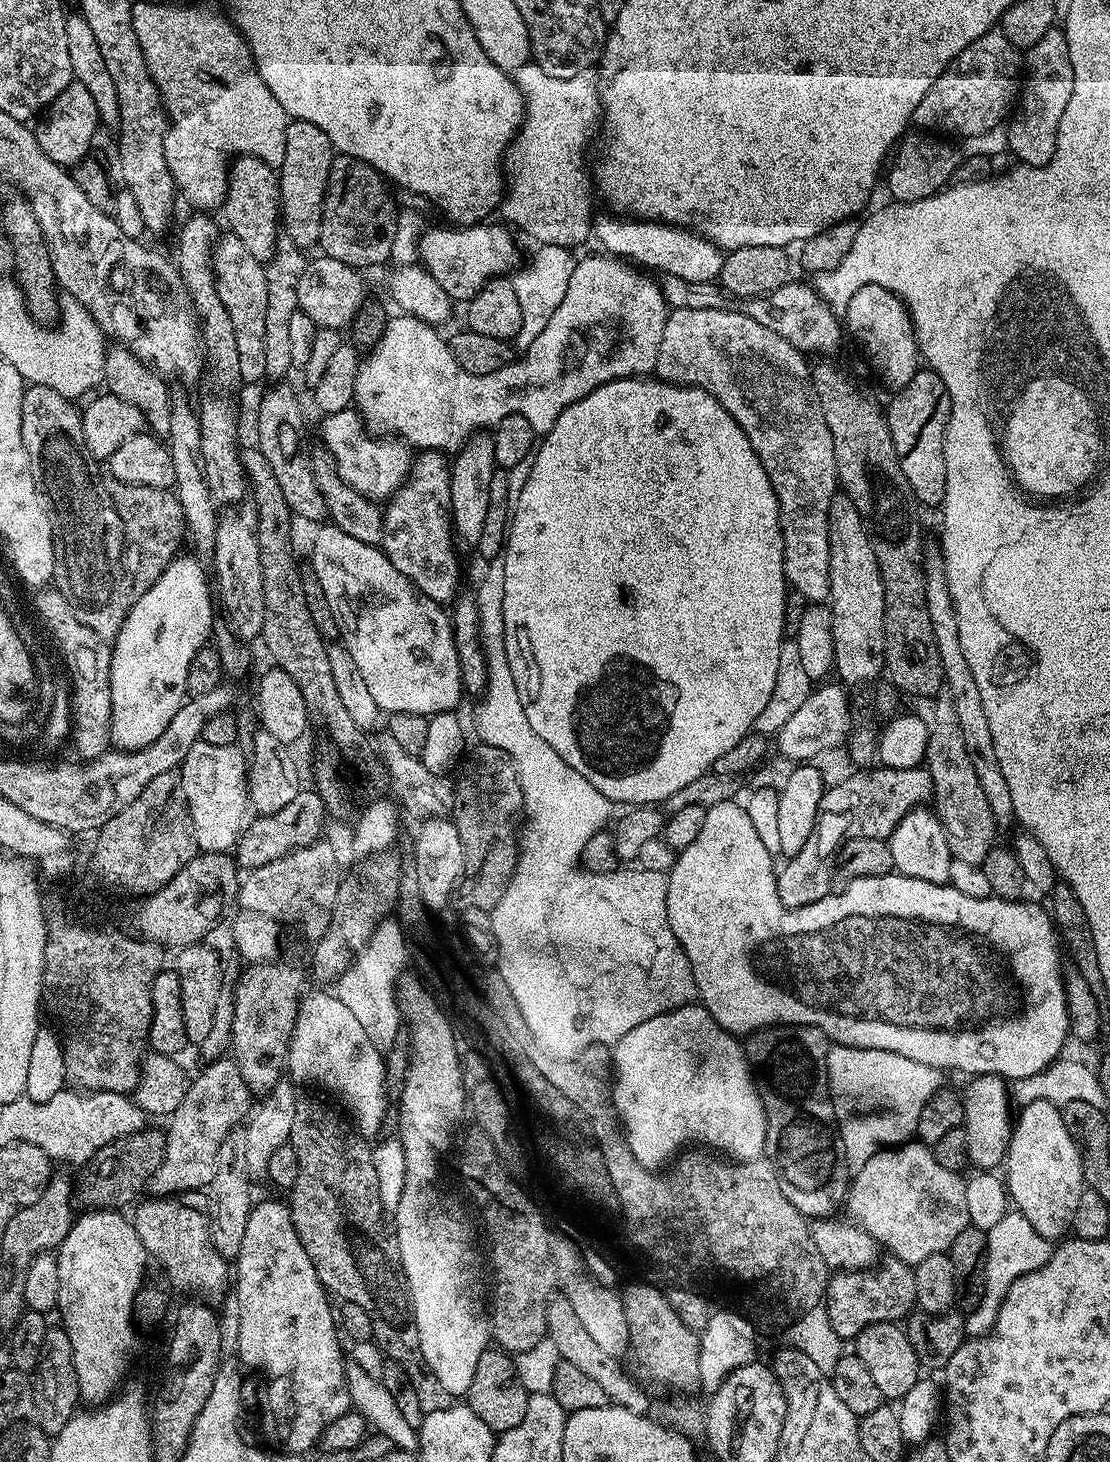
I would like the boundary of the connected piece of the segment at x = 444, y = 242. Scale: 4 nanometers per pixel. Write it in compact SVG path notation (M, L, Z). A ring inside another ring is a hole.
M492 223L473 224L457 231L460 232L457 236L439 236L436 232L428 232L421 238L419 263L433 276L435 282L438 282L438 285L449 293L453 301L467 302L471 300L484 289L485 284L511 273L517 267L516 244L512 241L511 236L513 233L507 227L499 228L498 225Z

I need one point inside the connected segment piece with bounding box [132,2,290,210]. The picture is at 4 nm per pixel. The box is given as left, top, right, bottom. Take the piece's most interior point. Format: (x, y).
(217, 106)

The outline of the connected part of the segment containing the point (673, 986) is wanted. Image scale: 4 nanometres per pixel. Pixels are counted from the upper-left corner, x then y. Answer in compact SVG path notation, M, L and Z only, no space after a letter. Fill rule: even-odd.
M497 558L487 561L484 577L480 580L480 585L474 591L474 599L478 606L479 643L483 648L485 666L487 668L487 684L483 688L482 695L479 697L480 705L476 708L476 728L480 731L479 739L490 746L501 747L507 752L513 760L516 768L518 782L522 790L524 799L524 811L522 813L522 827L518 832L518 855L516 857L516 873L510 878L506 890L502 894L502 902L494 906L490 913L492 917L492 929L496 939L496 955L494 957L495 967L498 969L501 978L510 986L510 994L522 1014L526 1018L526 1026L534 1030L532 1037L537 1046L546 1053L547 1056L553 1056L556 1060L573 1060L575 1056L585 1052L587 1048L593 1048L596 1044L605 1046L614 1046L634 1026L642 1026L642 1022L650 1022L663 1012L673 1012L675 1008L689 1007L697 999L696 983L694 974L690 970L690 962L686 958L682 946L674 938L674 930L670 930L670 922L666 914L666 890L668 889L668 877L663 872L642 872L635 867L628 866L625 870L617 870L610 873L592 873L581 865L581 856L583 847L593 834L600 831L607 825L607 820L613 819L612 808L613 801L607 800L578 770L574 770L560 755L554 746L548 745L543 738L538 738L534 734L530 721L526 719L526 710L522 710L522 702L518 698L518 690L514 686L514 674L510 674L510 666L506 658L506 642L504 641L504 615L502 614L502 594L504 593L504 561Z

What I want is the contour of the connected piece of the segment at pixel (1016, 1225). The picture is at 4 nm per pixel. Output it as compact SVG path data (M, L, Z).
M1009 1210L998 1222L998 1226L987 1229L988 1253L986 1254L986 1270L984 1271L984 1293L980 1305L972 1312L967 1313L964 1322L964 1331L969 1337L982 1336L992 1331L998 1310L1006 1298L1012 1283L1019 1276L1030 1274L1041 1268L1052 1256L1053 1241L1042 1238L1021 1212Z

